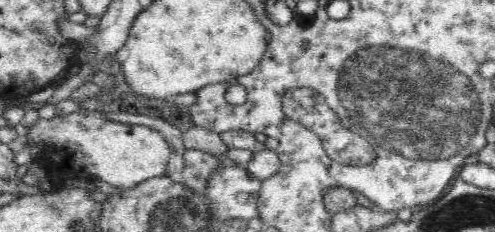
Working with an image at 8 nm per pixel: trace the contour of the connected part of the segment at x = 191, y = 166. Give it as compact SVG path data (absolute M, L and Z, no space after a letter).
M197 149L186 150L183 159L185 166L176 177L184 187L190 187L190 189L205 187L213 171L222 167L215 155Z

